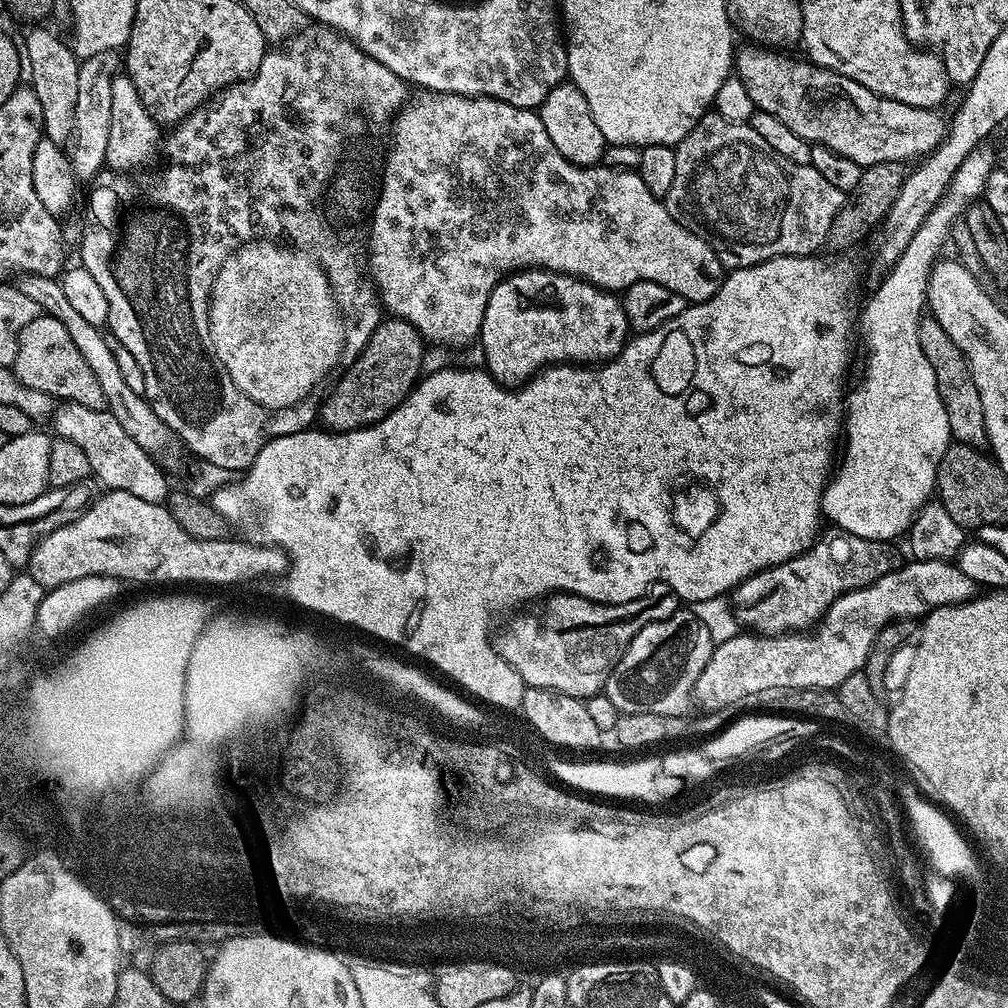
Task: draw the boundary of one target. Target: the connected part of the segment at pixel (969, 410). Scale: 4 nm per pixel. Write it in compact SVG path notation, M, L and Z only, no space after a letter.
M930 314L920 317L918 346L922 346L922 354L926 354L926 362L930 362L934 370L934 382L938 382L938 394L946 406L946 422L950 422L953 441L983 445L988 435L986 418L982 414L982 398L978 398L978 386L974 386L974 378L962 350L954 346L950 334L946 334L946 330L942 330L942 326L938 326L938 322Z

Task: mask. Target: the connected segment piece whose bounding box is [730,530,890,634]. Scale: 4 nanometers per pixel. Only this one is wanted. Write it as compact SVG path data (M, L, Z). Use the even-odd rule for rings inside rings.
M839 530L823 536L802 555L756 572L735 588L730 596L730 611L737 625L745 624L745 629L756 634L807 629L839 596L870 586L889 572L887 547L881 541L863 540Z

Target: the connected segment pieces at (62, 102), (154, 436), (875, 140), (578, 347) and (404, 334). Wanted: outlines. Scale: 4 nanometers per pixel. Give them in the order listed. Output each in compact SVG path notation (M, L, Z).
M32 26L22 40L22 56L26 68L32 71L30 87L42 106L43 135L58 145L63 145L72 135L74 102L78 100L78 74L80 60L71 47L68 48L51 32L48 26Z
M24 274L19 278L21 280L16 280L14 287L22 290L22 294L26 294L26 298L34 298L39 302L41 309L44 309L56 320L60 320L62 326L66 326L66 331L70 333L70 338L74 338L74 346L78 346L82 358L86 358L86 362L90 362L90 368L94 370L95 377L102 385L102 392L106 394L107 411L111 412L114 418L118 418L118 422L126 430L126 434L130 434L130 438L134 438L134 442L138 442L138 446L142 446L150 454L155 453L155 448L160 444L160 435L165 435L165 426L158 418L158 414L154 414L147 399L141 393L130 390L130 386L126 386L125 380L122 379L122 373L118 371L118 362L114 359L114 354L110 354L110 346L106 346L105 333L99 328L90 326L90 322L85 322L70 307L66 294L62 294L59 279L31 274Z
M748 50L746 52L737 53L734 60L734 70L737 79L743 82L746 86L746 90L749 91L750 100L754 102L757 111L770 114L772 117L778 118L780 122L798 137L802 137L803 140L809 144L817 144L821 147L826 147L833 150L834 153L840 154L842 157L846 157L851 161L854 161L860 167L868 167L870 165L880 165L882 162L898 161L900 163L908 162L908 159L914 157L914 160L922 158L932 152L940 143L943 143L944 137L947 135L947 119L943 118L942 113L937 109L928 108L916 108L912 106L906 106L905 103L900 103L897 100L886 99L883 96L874 94L873 91L868 90L858 82L854 82L850 78L846 78L845 75L839 75L837 72L830 71L828 68L819 68L811 62L790 62L782 56L774 56L770 52L760 52L758 50Z
M529 268L509 274L494 286L486 302L486 314L478 337L484 351L483 367L498 383L519 386L532 379L541 368L571 362L592 366L612 360L630 339L628 319L621 297L615 291L599 288L588 280L568 276L565 272L549 272L547 268Z
M384 318L376 328L371 329L370 335L368 345L361 350L352 369L333 386L328 405L323 405L322 417L332 432L353 432L377 424L412 393L425 371L426 341L410 322Z

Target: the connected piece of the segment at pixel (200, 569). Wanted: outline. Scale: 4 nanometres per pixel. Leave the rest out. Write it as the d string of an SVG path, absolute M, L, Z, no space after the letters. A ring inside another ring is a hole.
M114 492L103 493L101 500L85 507L81 517L68 525L44 532L35 542L31 556L26 565L27 575L34 578L44 589L57 588L66 582L91 576L113 576L121 582L134 584L155 584L157 586L189 586L188 584L224 584L230 586L242 578L251 578L252 574L267 578L275 572L283 573L286 568L286 557L279 549L271 546L259 546L250 542L231 540L198 540L186 534L178 522L168 513L163 503L142 502L134 494Z

